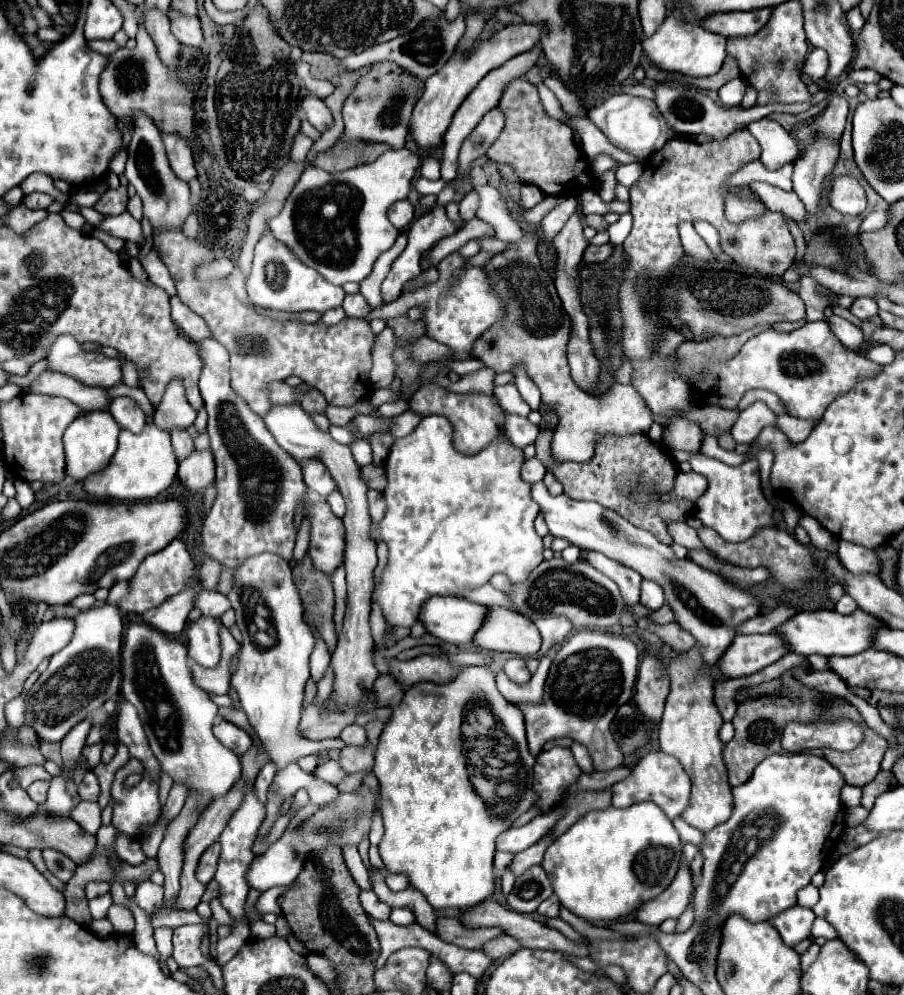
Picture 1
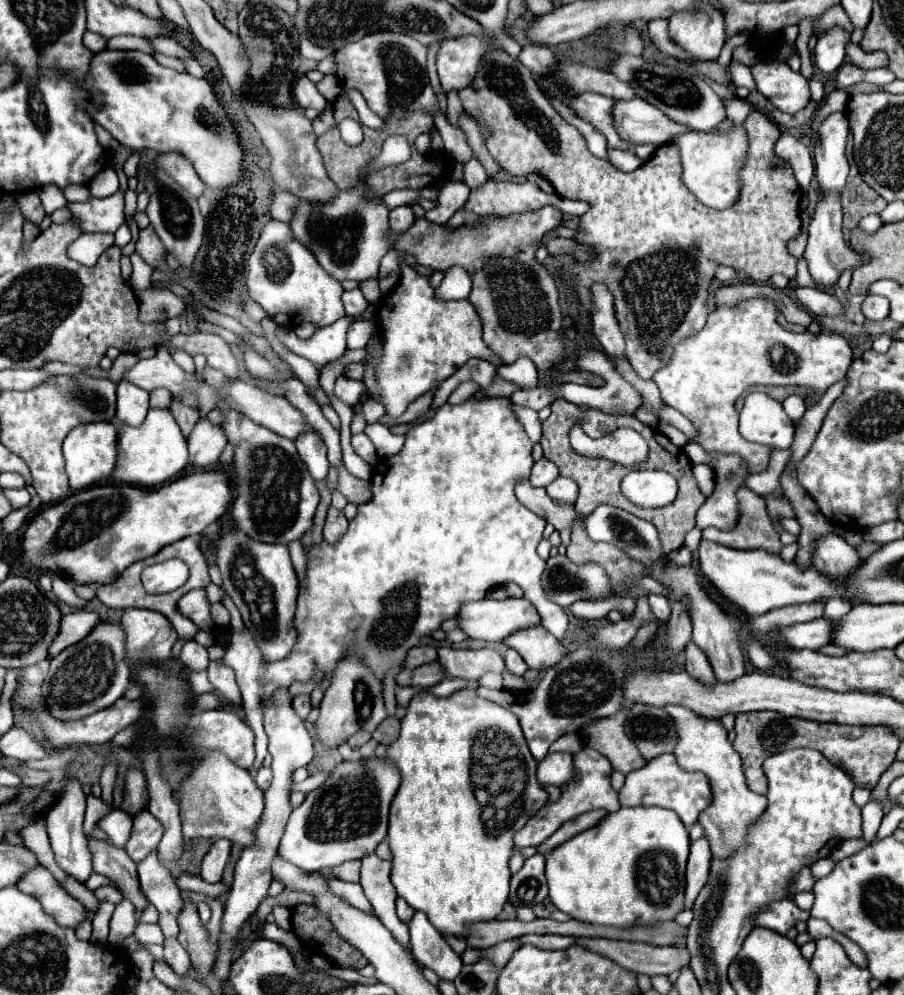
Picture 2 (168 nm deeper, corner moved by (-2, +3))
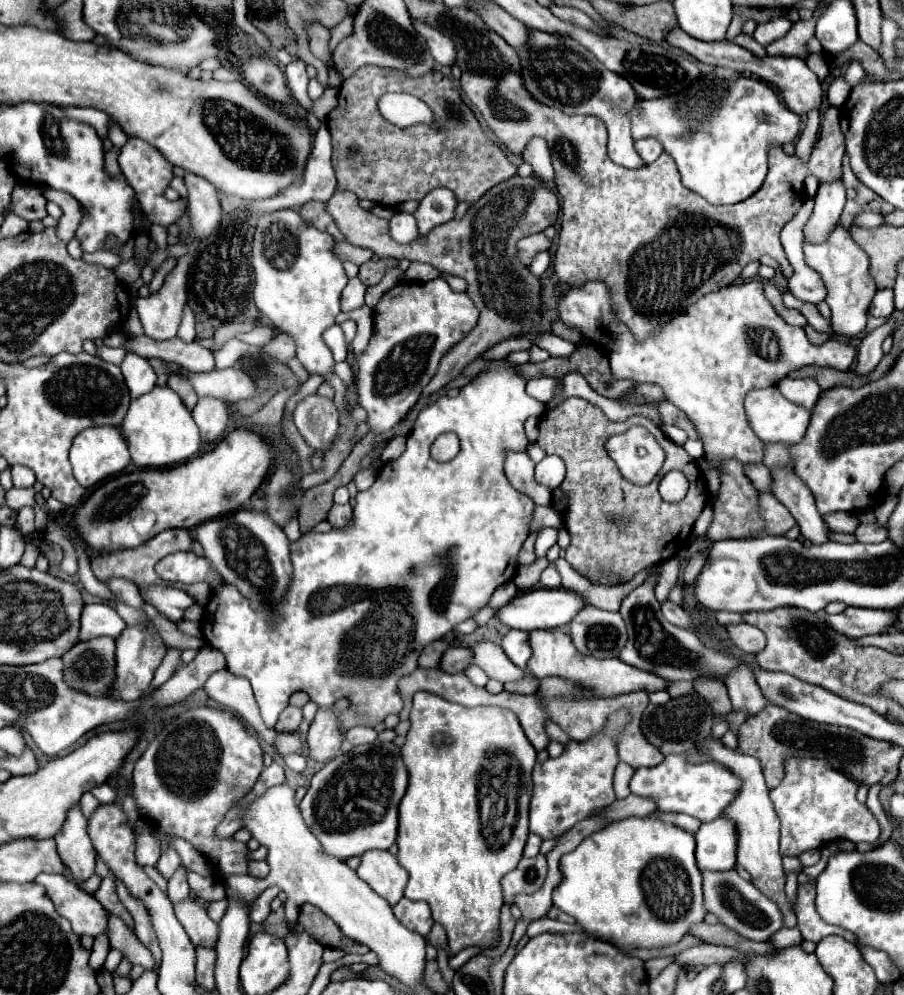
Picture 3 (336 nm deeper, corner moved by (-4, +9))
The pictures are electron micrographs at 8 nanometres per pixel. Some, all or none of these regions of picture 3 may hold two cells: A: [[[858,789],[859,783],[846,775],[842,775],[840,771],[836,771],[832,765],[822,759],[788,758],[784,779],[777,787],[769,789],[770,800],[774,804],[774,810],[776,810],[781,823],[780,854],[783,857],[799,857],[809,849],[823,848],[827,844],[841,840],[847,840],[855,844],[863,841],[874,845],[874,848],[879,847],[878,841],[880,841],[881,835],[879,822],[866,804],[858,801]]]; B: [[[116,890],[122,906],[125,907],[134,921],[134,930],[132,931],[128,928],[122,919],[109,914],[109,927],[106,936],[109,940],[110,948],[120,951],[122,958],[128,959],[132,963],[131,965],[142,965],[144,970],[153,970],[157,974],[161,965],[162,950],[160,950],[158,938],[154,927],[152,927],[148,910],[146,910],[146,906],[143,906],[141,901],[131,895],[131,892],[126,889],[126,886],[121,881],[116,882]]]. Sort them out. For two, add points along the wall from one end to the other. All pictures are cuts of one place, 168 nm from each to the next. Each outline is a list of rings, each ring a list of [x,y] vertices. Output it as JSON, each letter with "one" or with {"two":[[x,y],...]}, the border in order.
{"A":"one","B":{"two":[[133,931],[136,938],[151,953],[154,960],[153,969]]}}

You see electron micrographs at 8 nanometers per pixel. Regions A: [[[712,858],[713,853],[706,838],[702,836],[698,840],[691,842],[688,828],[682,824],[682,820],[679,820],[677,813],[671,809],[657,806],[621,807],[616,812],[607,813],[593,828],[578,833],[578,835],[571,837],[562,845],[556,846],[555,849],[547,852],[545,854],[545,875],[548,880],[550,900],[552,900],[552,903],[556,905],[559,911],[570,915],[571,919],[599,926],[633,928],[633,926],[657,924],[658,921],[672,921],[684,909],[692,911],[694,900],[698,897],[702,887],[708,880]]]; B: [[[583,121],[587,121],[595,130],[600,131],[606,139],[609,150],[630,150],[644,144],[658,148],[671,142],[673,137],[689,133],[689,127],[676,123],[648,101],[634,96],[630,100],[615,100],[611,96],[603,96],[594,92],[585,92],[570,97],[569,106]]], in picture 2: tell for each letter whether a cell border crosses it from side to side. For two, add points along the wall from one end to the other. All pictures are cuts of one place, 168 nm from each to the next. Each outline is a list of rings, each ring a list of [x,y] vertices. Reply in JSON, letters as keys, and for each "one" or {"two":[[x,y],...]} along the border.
{"A":{"two":[[691,842],[688,847],[688,856],[684,870],[684,908]]},"B":{"two":[[615,100],[610,109],[612,126],[621,138],[634,146]]}}

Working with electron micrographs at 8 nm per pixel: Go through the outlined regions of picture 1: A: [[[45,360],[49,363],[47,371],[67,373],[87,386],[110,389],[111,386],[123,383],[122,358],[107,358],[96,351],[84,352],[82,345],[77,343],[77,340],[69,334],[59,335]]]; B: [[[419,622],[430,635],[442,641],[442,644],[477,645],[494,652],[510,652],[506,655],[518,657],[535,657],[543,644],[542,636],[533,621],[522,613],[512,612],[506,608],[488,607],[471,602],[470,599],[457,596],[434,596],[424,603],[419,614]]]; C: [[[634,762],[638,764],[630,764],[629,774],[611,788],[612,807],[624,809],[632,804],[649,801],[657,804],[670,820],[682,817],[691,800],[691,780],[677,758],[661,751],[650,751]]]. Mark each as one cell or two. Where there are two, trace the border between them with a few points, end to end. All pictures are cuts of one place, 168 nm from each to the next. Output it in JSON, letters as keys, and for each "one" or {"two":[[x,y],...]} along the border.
{"A":"one","B":{"two":[[489,607],[485,621],[475,634],[472,644]]},"C":"one"}

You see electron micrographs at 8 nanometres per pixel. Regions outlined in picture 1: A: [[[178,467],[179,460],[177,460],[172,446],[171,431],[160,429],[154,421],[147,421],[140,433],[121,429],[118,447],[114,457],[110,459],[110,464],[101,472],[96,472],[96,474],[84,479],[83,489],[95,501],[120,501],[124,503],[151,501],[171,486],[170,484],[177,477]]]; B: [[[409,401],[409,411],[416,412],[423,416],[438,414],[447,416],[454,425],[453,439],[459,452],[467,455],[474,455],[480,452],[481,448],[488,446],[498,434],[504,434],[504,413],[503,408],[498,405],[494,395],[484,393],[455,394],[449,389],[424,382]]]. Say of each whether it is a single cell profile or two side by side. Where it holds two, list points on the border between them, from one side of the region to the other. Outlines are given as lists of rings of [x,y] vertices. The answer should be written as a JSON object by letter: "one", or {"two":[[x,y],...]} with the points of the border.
{"A":"one","B":"one"}

